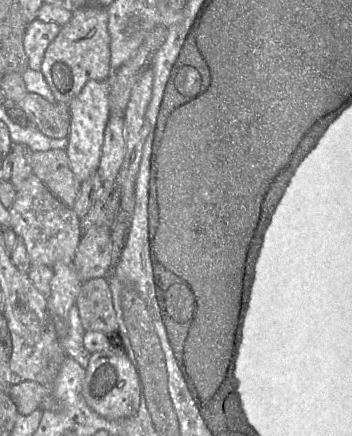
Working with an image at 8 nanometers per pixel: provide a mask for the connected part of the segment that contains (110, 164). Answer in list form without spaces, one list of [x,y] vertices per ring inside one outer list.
[[[110,115],[97,172],[103,181],[115,181],[126,154],[126,123],[124,117]]]

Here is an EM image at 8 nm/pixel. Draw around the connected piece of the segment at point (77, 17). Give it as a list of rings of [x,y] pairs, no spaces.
[[[99,6],[79,8],[72,12],[70,21],[61,26],[59,34],[46,49],[41,72],[55,99],[68,104],[88,81],[107,80],[112,74],[107,8]]]

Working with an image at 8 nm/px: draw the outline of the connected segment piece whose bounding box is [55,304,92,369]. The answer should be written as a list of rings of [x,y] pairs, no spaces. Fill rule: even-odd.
[[[76,304],[68,312],[67,323],[55,322],[55,328],[67,356],[72,357],[86,369],[92,353],[84,346],[83,337],[86,331],[82,326]]]

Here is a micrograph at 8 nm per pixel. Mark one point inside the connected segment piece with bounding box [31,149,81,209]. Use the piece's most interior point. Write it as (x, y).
(52, 167)

